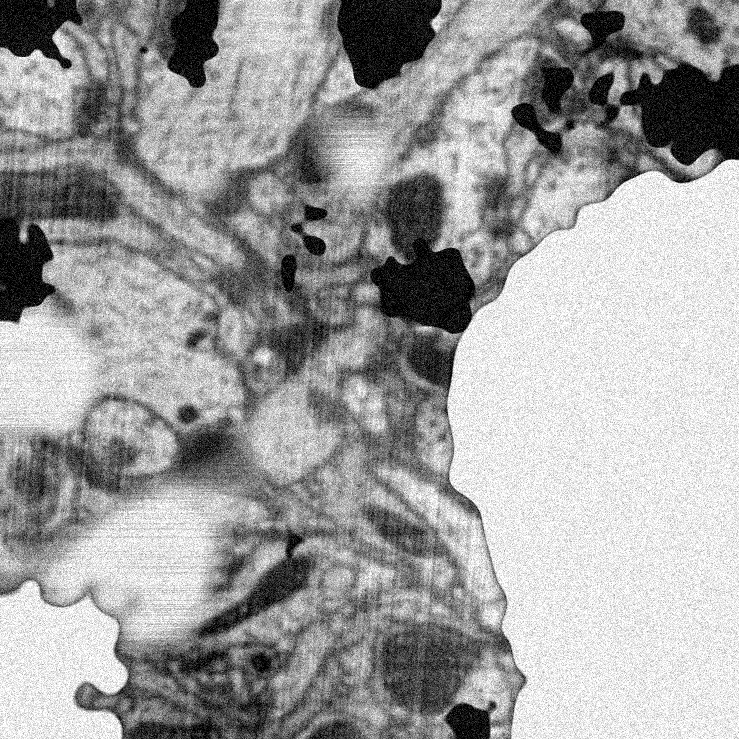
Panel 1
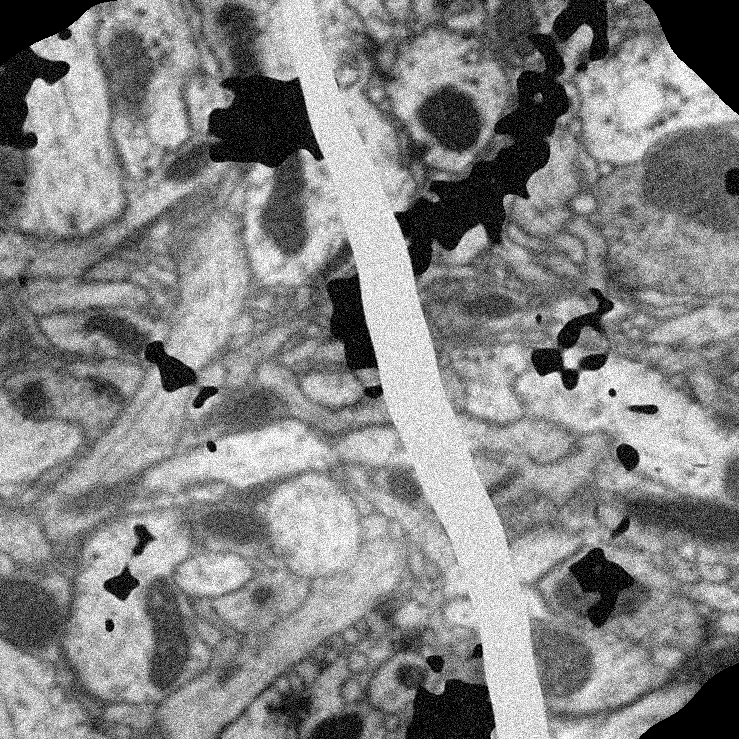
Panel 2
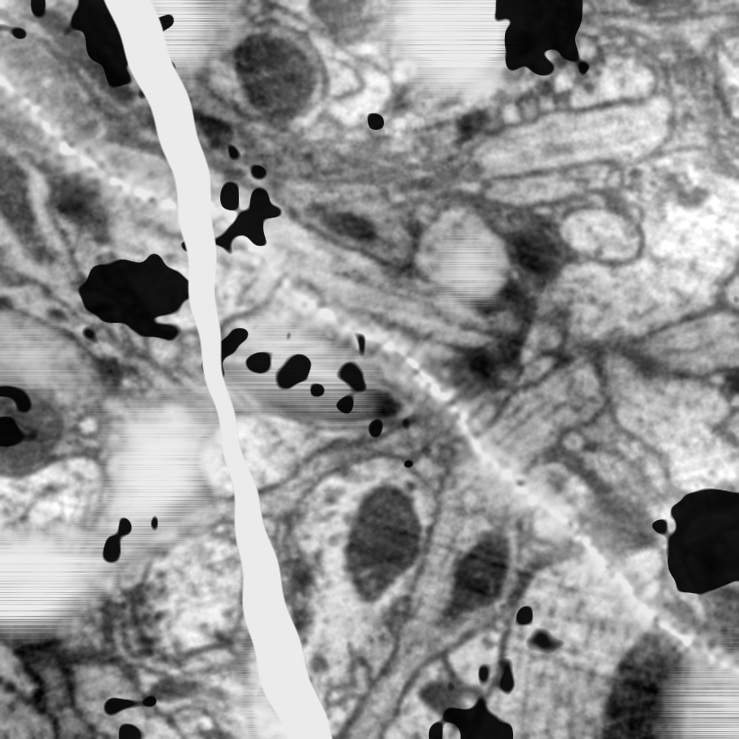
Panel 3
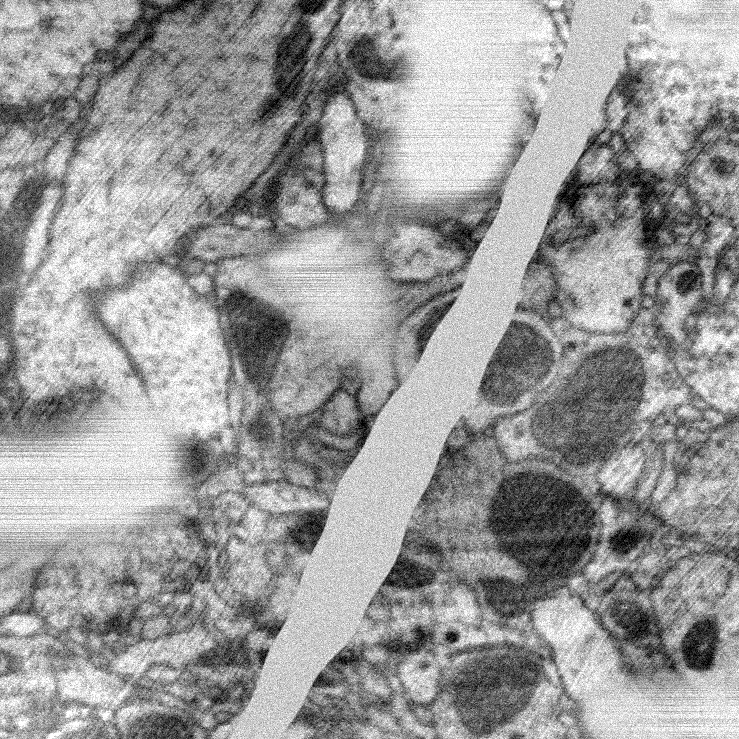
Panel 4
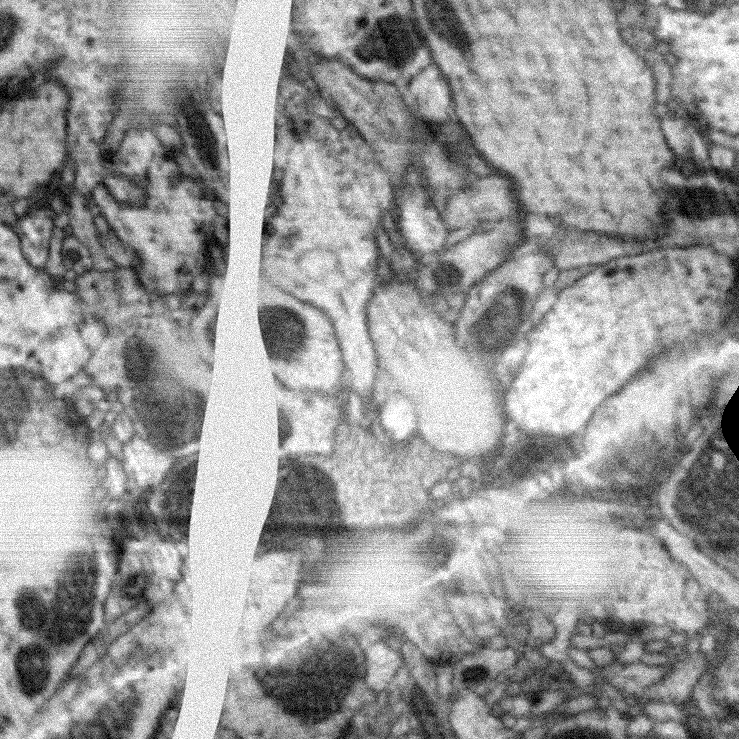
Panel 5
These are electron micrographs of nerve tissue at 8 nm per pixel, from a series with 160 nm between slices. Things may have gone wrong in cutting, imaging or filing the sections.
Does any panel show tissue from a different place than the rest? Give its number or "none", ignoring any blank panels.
none

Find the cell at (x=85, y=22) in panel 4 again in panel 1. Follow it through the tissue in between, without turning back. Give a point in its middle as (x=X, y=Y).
(x=23, y=65)

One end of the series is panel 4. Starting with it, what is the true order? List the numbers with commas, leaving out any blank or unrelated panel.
4, 5, 1, 3, 2

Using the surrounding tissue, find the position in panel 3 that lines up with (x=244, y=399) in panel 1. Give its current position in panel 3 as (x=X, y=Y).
(x=508, y=300)

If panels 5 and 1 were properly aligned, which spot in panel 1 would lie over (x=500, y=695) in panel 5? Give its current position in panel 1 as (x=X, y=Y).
(x=247, y=687)

